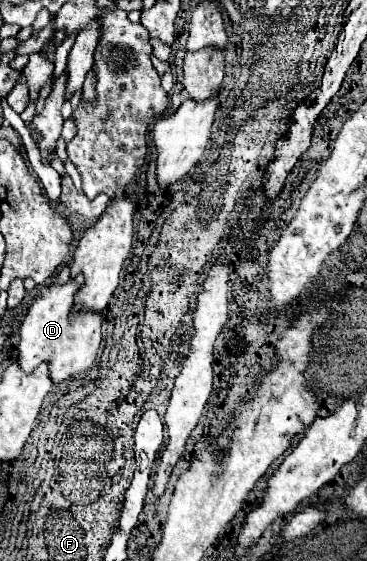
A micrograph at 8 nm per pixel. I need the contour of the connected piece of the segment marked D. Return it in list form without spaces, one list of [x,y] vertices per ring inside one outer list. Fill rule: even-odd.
[[[83,276],[71,278],[65,284],[53,282],[29,308],[21,324],[19,342],[19,366],[25,372],[31,372],[41,362],[49,362],[51,378],[59,384],[77,372],[85,372],[93,364],[101,342],[103,316],[87,310],[73,310],[73,294],[77,294],[81,286]]]

